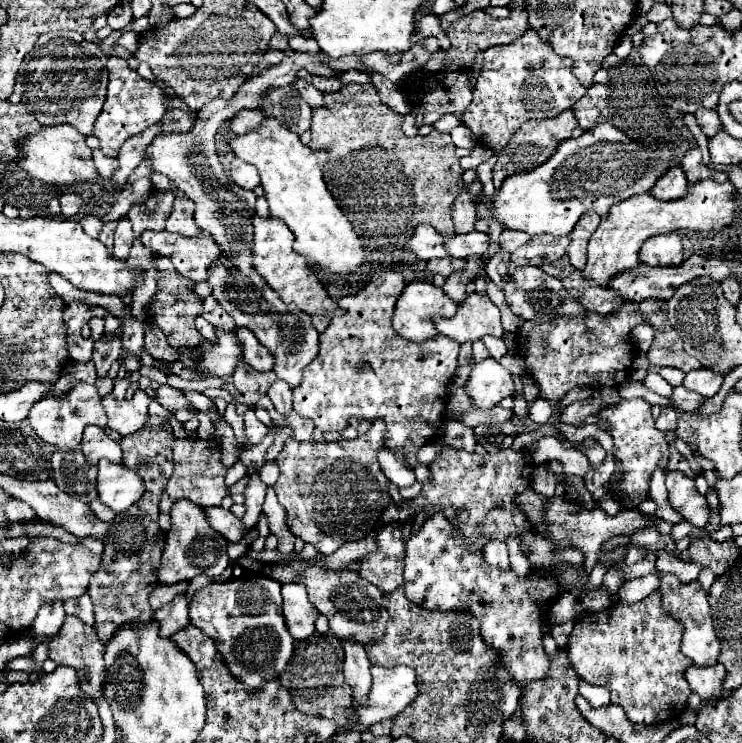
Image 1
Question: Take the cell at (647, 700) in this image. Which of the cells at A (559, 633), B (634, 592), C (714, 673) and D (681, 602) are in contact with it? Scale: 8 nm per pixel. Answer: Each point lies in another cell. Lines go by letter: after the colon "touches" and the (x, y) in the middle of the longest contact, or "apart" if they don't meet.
A: touches (570, 633)
B: touches (636, 601)
C: touches (687, 680)
D: touches (679, 623)

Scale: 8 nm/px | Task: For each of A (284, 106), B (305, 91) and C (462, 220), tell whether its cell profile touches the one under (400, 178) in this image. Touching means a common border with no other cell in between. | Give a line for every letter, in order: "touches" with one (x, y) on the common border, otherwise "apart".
A: touches (311, 118)
B: touches (323, 102)
C: touches (450, 213)

